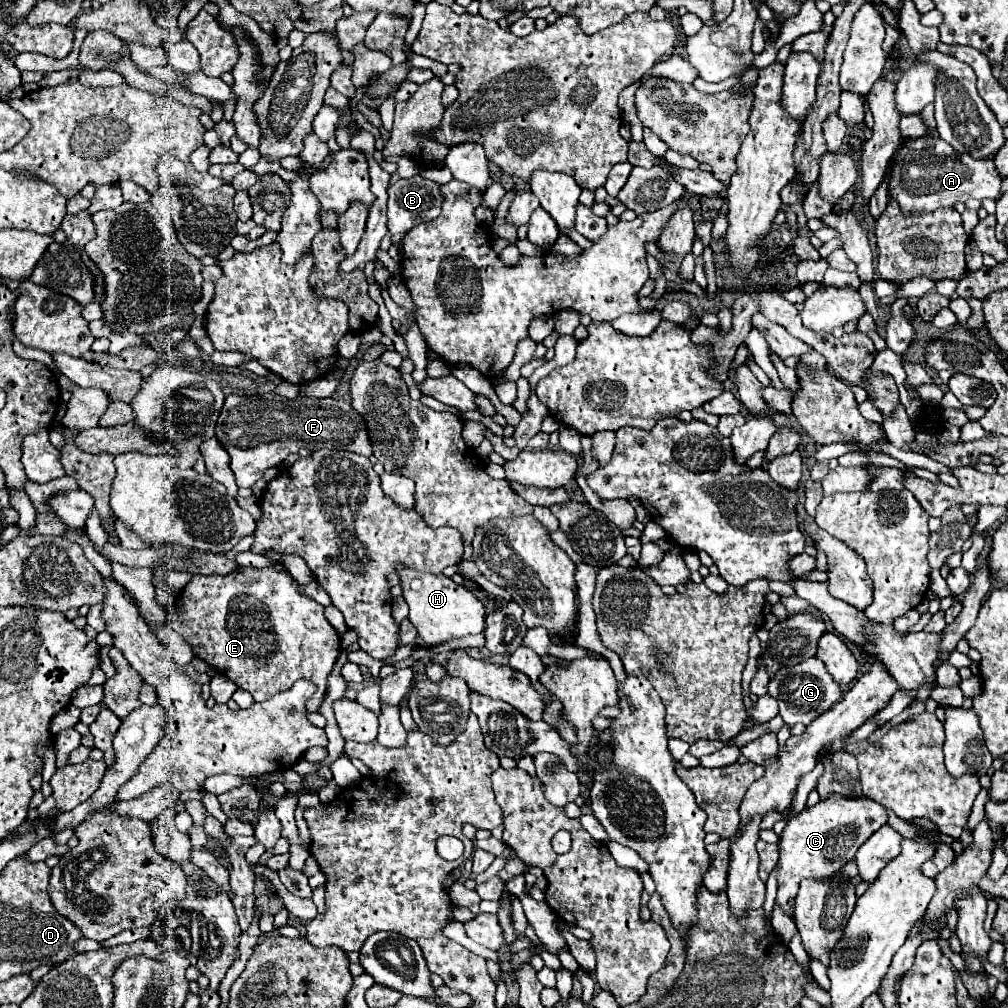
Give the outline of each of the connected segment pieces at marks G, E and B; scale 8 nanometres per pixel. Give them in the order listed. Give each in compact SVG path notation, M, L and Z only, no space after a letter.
M818 658L794 664L794 668L784 666L782 670L778 670L778 674L772 676L768 682L768 694L778 700L778 714L788 726L794 726L798 722L810 724L842 698L840 686L832 680L832 676L826 672L824 664Z
M280 566L262 570L240 568L222 578L192 578L180 596L166 606L166 614L168 624L186 640L194 656L214 670L224 670L224 676L238 688L248 690L256 702L286 692L298 678L306 678L318 688L306 702L306 708L308 712L318 712L328 688L328 676L340 654L340 636L324 618L324 606L306 598Z
M422 176L398 180L388 188L388 196L388 230L392 234L406 232L440 216L442 194L440 184L434 180Z

